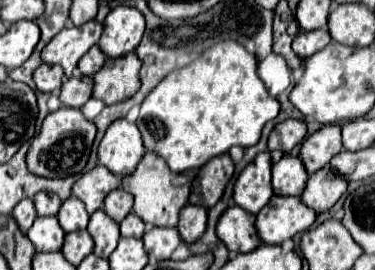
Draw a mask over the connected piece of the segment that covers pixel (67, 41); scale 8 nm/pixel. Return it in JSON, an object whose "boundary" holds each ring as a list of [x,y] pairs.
{"boundary":[[[90,20],[84,26],[68,26],[64,32],[56,34],[50,44],[42,50],[42,60],[46,64],[60,64],[66,76],[72,76],[78,60],[98,44],[102,36],[102,24],[98,20]]]}

